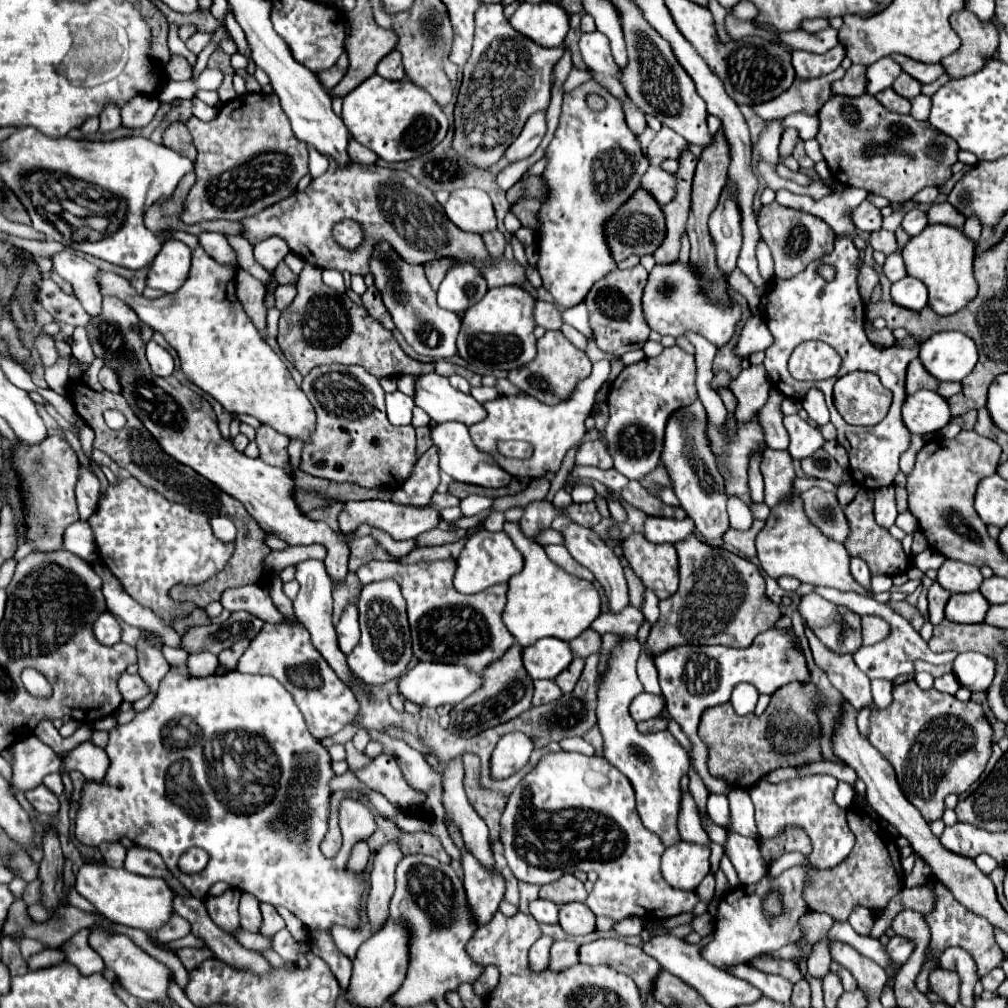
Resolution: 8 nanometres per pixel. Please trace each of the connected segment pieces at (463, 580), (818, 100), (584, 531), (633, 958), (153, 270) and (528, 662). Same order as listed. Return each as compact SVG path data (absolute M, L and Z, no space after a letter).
M481 531L479 535L473 535L467 545L463 547L459 559L457 559L457 571L453 577L453 585L459 593L479 593L489 589L491 585L505 583L509 577L519 573L523 569L523 559L521 553L515 549L507 533L491 533L491 531Z
M837 67L833 73L829 73L825 77L811 79L811 81L799 81L799 83L795 81L791 85L791 89L787 89L785 93L781 93L777 99L761 103L761 105L757 105L753 109L765 121L787 117L787 115L791 115L795 111L815 113L829 99L829 85L833 81L841 79L843 75L845 75L845 69Z
M558 515L551 523L552 529L557 529L565 535L565 547L569 549L569 553L573 555L573 559L577 559L581 565L585 565L593 575L595 579L601 583L601 587L605 589L605 597L607 597L607 607L609 611L613 613L621 613L625 607L629 607L629 589L627 589L627 579L625 579L625 571L619 563L619 559L615 557L613 549L603 543L591 529L587 527L581 527L573 521L569 521L567 517Z
M597 939L581 945L579 959L587 965L607 965L629 975L645 1001L653 997L653 979L661 973L661 965L655 959L649 959L641 947L627 945L621 939Z
M167 239L153 263L147 267L147 287L161 289L165 293L177 291L187 279L189 265L191 249L177 239Z
M543 637L523 649L523 665L533 679L555 679L571 659L569 645L555 637Z

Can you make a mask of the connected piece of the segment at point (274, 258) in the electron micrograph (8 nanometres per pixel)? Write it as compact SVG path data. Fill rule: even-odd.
M272 236L253 248L255 259L269 271L273 273L273 269L277 267L277 263L289 253L290 250L287 243L278 236Z

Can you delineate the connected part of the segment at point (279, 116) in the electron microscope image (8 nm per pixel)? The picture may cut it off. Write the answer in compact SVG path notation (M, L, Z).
M245 93L235 97L219 109L219 115L213 121L203 123L197 117L191 117L187 121L187 129L197 147L197 183L185 199L181 215L185 223L199 223L205 219L243 221L249 215L257 215L257 211L293 195L299 179L309 173L309 147L293 135L289 119L275 93Z

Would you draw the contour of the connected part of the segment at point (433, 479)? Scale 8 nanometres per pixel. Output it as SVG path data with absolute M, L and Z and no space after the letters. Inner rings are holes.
M429 447L425 455L415 463L413 475L399 489L395 489L391 501L425 507L431 503L431 495L439 485L439 457L437 447Z

